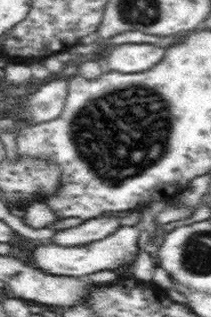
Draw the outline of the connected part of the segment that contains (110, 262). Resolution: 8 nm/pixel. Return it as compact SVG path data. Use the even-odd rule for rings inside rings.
M121 226L113 234L99 241L91 241L85 245L75 245L75 247L59 245L52 240L47 240L36 245L31 251L30 258L33 260L33 265L39 266L44 273L57 274L58 277L87 278L88 275L99 271L129 268L140 251L137 248L140 232L137 226Z

